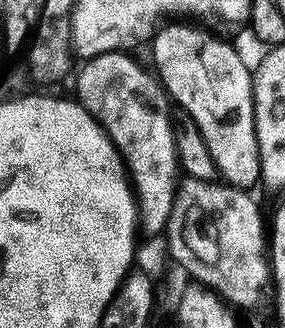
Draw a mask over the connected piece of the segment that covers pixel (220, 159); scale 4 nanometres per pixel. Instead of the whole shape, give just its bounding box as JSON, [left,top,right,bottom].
[149,24,261,190]

